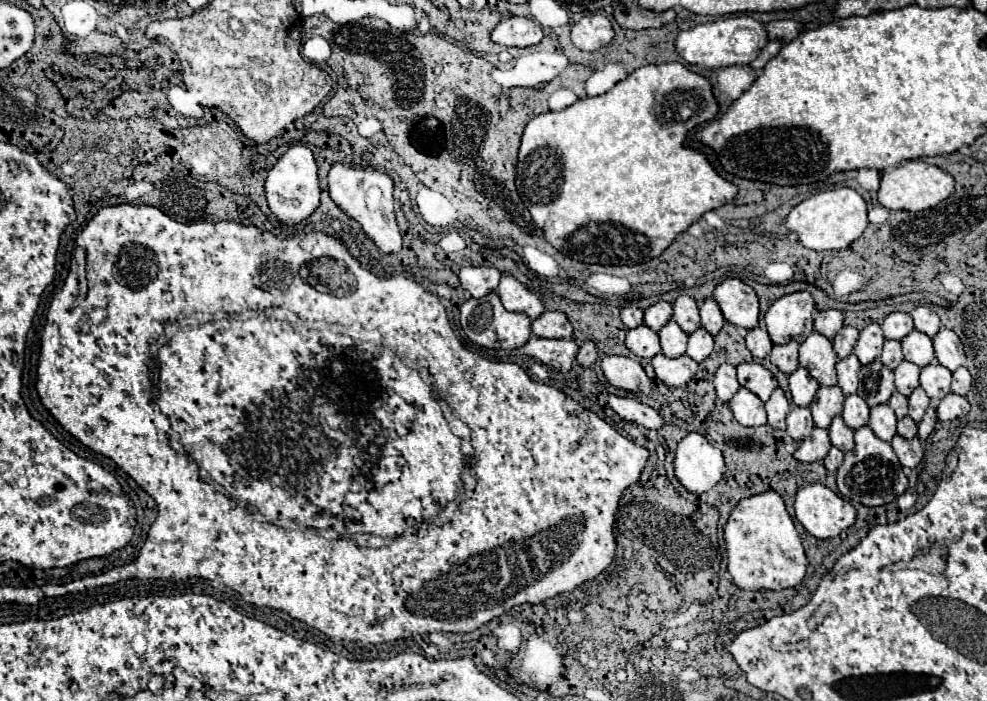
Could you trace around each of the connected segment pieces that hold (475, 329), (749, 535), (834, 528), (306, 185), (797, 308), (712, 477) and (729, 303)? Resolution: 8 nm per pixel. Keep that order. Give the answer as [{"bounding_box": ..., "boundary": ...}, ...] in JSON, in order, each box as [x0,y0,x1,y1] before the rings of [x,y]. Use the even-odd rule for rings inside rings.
[{"bounding_box":[461,293,531,349],"boundary":[[[489,293],[483,299],[467,299],[461,305],[461,329],[479,347],[485,349],[517,349],[531,337],[531,319],[523,313],[509,313],[497,293]]]},{"bounding_box":[725,491,807,591],"boundary":[[[767,491],[741,499],[725,525],[727,571],[743,591],[781,591],[795,587],[805,577],[807,557],[779,493]]]},{"bounding_box":[795,485,855,539],"boundary":[[[807,485],[795,497],[795,517],[817,539],[831,539],[855,523],[855,507],[825,485]]]},{"bounding_box":[265,143,321,227],"boundary":[[[301,143],[291,145],[265,179],[267,205],[271,213],[277,217],[277,221],[285,227],[297,225],[319,207],[319,191],[321,189],[319,189],[319,177],[317,177],[317,163],[313,159],[313,153]]]},{"bounding_box":[765,291,813,345],"boundary":[[[807,291],[777,299],[765,315],[771,341],[775,345],[783,345],[793,339],[805,339],[809,333],[813,333],[813,309],[813,297]]]},{"bounding_box":[673,433,725,495],"boundary":[[[689,433],[677,447],[673,471],[687,491],[699,495],[709,491],[721,479],[725,473],[725,461],[721,451],[703,435]]]},{"bounding_box":[713,279,759,329],"boundary":[[[725,279],[713,291],[713,299],[717,301],[725,321],[743,327],[755,329],[759,317],[759,299],[755,291],[739,279]]]}]

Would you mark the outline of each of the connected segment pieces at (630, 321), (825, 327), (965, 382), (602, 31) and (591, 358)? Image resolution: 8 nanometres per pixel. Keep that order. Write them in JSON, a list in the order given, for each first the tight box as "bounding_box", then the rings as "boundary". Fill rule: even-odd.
[{"bounding_box":[621,307,643,329],"boundary":[[[623,307],[621,309],[621,321],[627,329],[635,329],[643,323],[643,311],[637,307]]]},{"bounding_box":[815,309,843,339],"boundary":[[[827,309],[815,313],[815,331],[825,335],[827,339],[833,339],[837,331],[843,327],[843,313],[837,309]]]},{"bounding_box":[951,367,971,395],"boundary":[[[959,367],[953,373],[953,383],[951,383],[951,391],[957,395],[967,395],[967,391],[971,389],[971,375],[967,371],[967,367]]]},{"bounding_box":[571,13,613,51],"boundary":[[[591,13],[571,27],[571,41],[581,51],[597,51],[613,39],[613,27],[605,15]]]},{"bounding_box":[577,341,597,367],"boundary":[[[583,341],[577,353],[577,363],[581,367],[593,367],[597,361],[597,347],[593,341]]]}]

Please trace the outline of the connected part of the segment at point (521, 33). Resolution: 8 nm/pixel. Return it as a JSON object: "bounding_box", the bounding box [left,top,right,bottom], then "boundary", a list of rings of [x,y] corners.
{"bounding_box":[491,17,543,47],"boundary":[[[527,17],[503,19],[493,31],[491,41],[505,47],[531,47],[543,39],[541,27]]]}

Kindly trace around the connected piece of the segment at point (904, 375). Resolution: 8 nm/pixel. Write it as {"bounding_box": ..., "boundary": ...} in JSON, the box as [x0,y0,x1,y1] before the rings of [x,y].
{"bounding_box":[895,361,919,397],"boundary":[[[903,361],[897,369],[895,369],[895,387],[901,395],[909,397],[913,393],[915,387],[919,387],[919,367],[915,363]]]}

